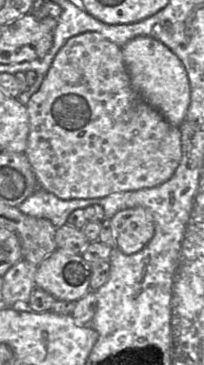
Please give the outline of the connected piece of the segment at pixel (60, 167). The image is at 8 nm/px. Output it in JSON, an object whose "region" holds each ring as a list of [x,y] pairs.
{"region":[[[84,32],[71,37],[55,55],[39,90],[27,104],[29,118],[28,145],[25,151],[41,188],[62,200],[103,198],[118,192],[153,188],[168,181],[181,160],[180,128],[170,124],[155,108],[140,99],[133,90],[122,48],[98,32]]]}

